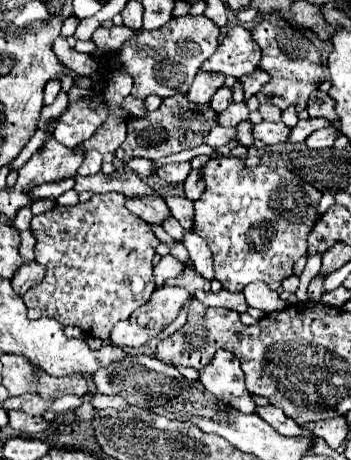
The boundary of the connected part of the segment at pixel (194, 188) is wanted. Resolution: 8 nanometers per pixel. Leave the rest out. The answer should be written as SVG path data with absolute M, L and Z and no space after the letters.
M192 169L188 179L184 181L184 193L190 201L196 201L204 191L204 181L200 177L200 169Z

